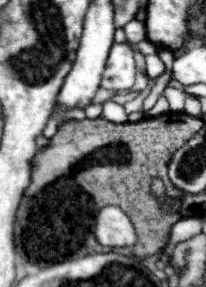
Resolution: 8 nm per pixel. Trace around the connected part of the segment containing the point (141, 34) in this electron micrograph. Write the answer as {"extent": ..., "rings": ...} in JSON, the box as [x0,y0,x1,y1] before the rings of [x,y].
{"extent":[124,20,146,44],"rings":[[[130,20],[126,26],[124,26],[124,32],[126,32],[126,38],[130,44],[136,44],[136,42],[142,42],[146,38],[146,30],[144,30],[144,24],[138,22],[138,20]]]}

